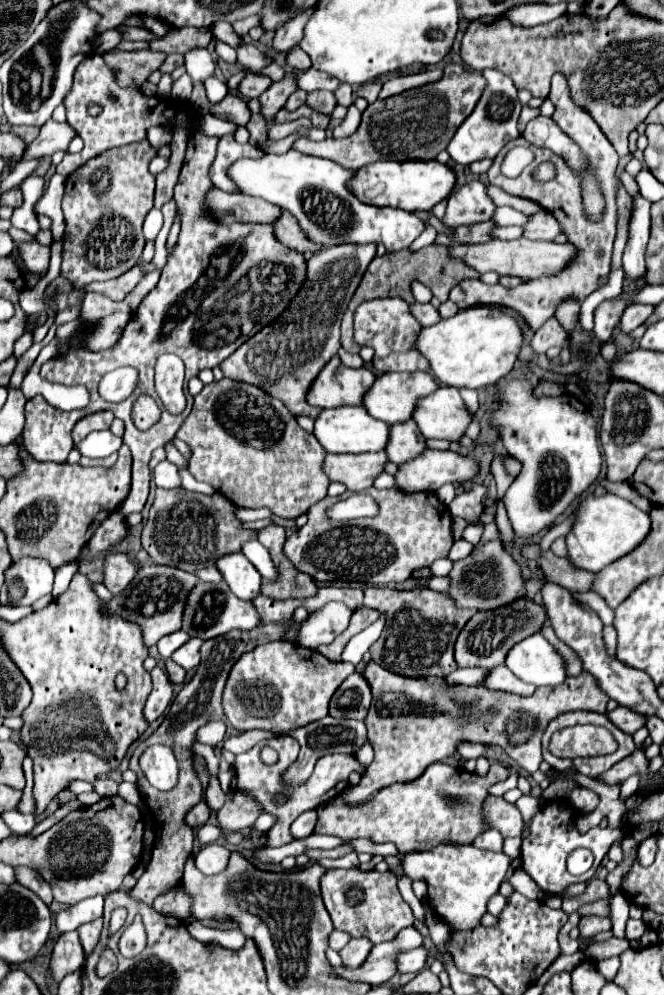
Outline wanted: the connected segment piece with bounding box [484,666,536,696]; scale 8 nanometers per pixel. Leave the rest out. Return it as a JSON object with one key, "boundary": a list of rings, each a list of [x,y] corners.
{"boundary":[[[496,666],[496,668],[492,668],[484,684],[486,684],[488,688],[514,692],[514,694],[520,694],[520,696],[530,696],[530,694],[534,694],[534,690],[536,690],[534,684],[526,684],[524,680],[518,680],[518,676],[514,676],[506,666]]]}

